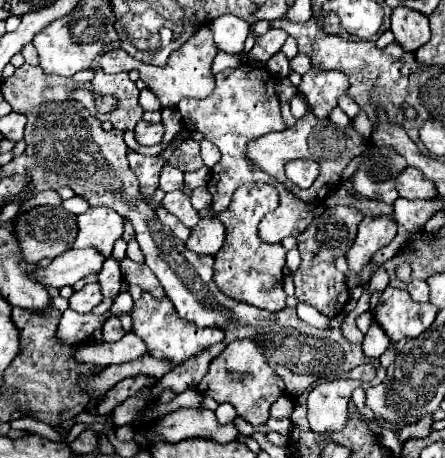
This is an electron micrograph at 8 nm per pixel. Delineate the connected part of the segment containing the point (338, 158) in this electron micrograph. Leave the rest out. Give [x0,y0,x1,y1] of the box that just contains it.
[248,112,368,202]

